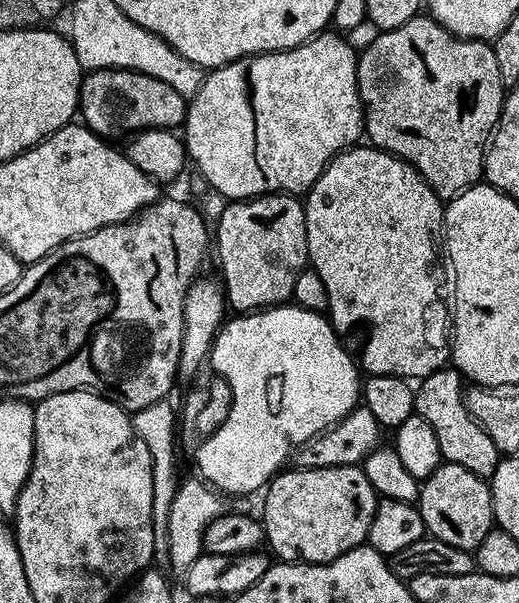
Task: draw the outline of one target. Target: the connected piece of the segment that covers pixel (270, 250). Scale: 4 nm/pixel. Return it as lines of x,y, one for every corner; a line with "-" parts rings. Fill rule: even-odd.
261,194
259,198
230,200
225,203
222,215
218,218
216,230
216,250
218,262
222,265
220,281
226,291
231,307
238,312
253,312
279,304
286,304
293,299
296,280
307,269
310,253
308,252
308,232
306,231
306,208
295,195

